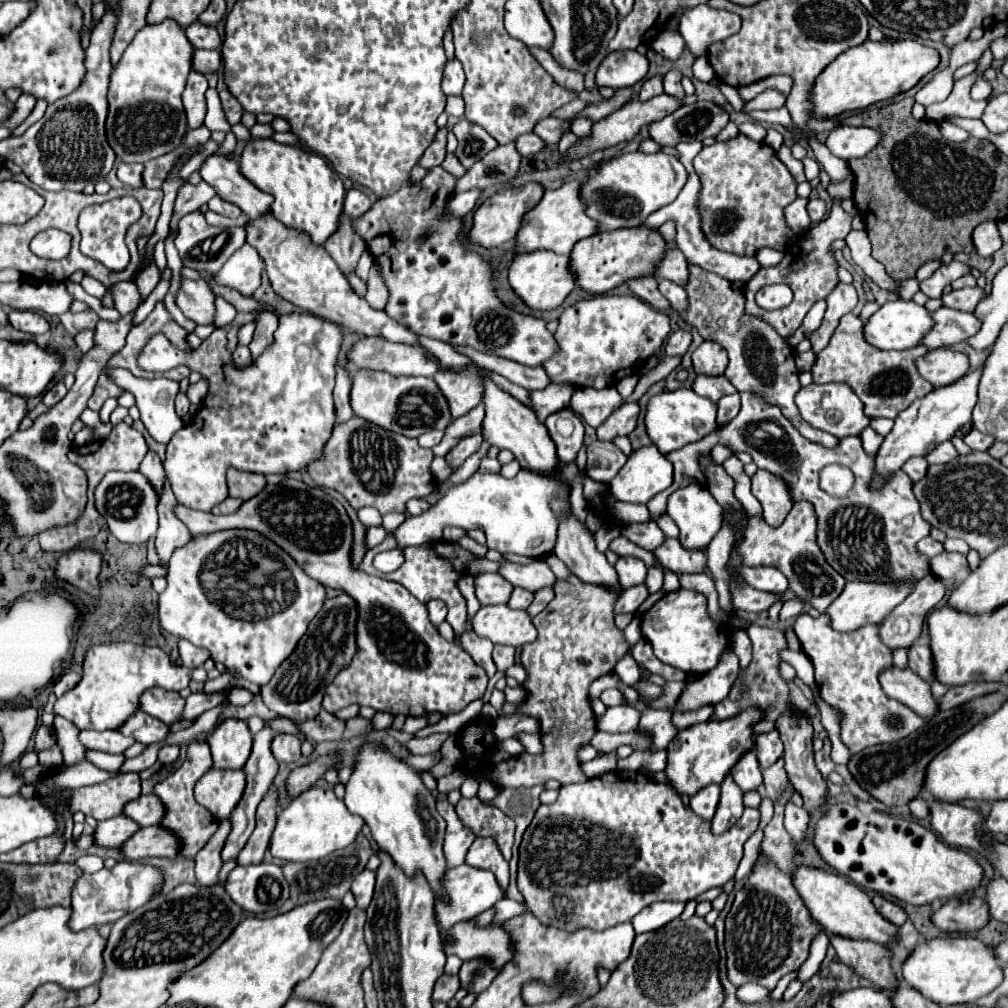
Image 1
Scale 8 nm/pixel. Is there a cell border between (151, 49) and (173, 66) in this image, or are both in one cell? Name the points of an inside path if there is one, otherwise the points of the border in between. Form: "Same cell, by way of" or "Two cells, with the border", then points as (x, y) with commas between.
Same cell, by way of (162, 62)

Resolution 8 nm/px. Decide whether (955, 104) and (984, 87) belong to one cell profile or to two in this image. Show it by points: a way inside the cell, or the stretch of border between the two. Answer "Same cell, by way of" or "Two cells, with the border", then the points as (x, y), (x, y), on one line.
Two cells, with the border (982, 77), (979, 78), (975, 82), (975, 84), (973, 84), (973, 87), (971, 88), (970, 97), (976, 101), (987, 101)

